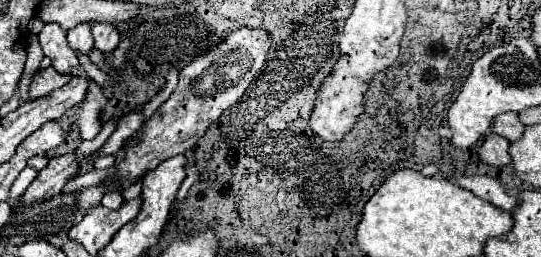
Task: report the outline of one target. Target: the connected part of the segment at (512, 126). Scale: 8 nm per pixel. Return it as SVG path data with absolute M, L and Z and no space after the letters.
M504 113L504 115L496 115L494 123L492 123L492 131L496 135L502 135L508 141L518 141L524 133L524 125L520 123L516 113Z

